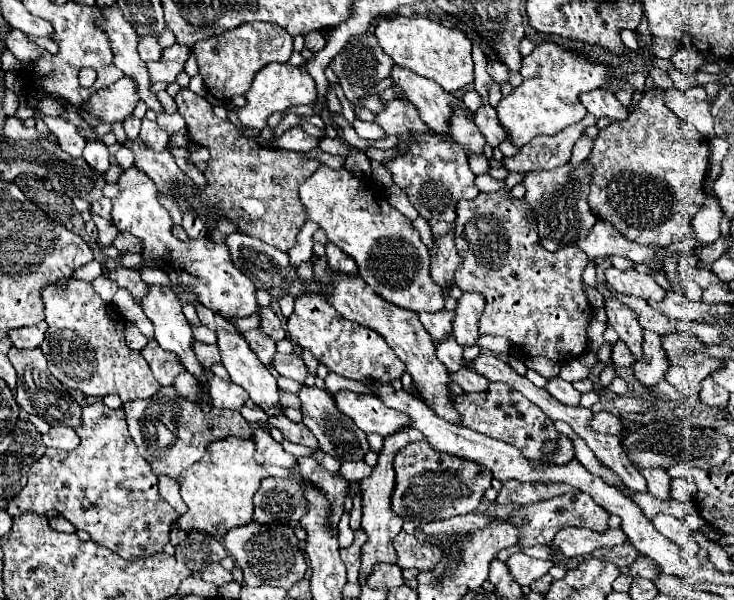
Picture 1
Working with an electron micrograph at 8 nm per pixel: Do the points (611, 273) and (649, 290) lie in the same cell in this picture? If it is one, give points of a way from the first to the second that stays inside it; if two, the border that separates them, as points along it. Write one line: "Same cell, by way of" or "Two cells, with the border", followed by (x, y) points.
Same cell, by way of (630, 283)

